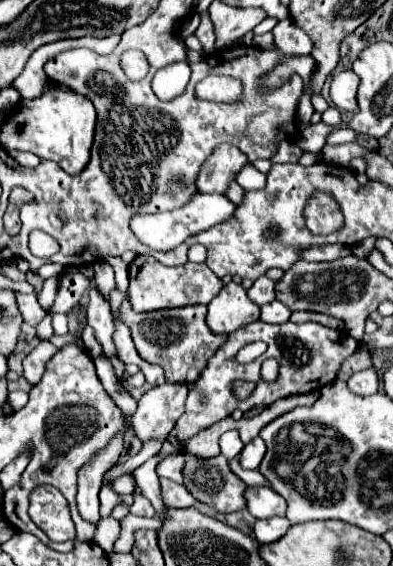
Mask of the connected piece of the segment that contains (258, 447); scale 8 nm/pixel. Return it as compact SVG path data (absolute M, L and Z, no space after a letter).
M255 437L249 445L245 445L243 453L239 455L239 463L243 469L257 469L265 457L265 441L261 437Z

